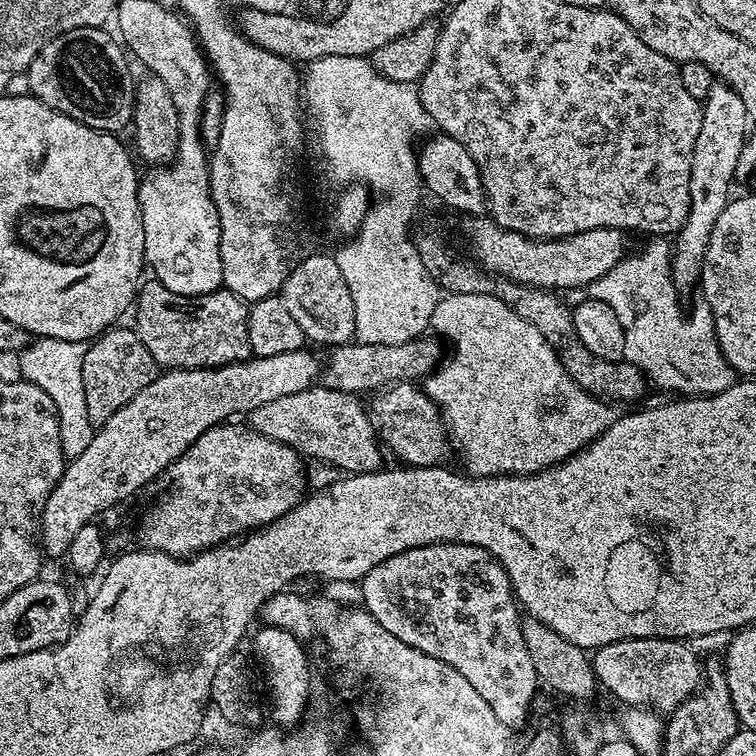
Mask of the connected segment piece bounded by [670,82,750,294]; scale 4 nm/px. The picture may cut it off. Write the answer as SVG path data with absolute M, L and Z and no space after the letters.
M723 82L713 83L710 94L702 101L704 117L698 130L698 142L694 142L694 154L690 166L690 202L686 222L675 233L672 252L672 281L677 292L687 294L700 283L700 271L706 254L706 246L710 242L710 234L714 230L714 222L718 222L718 214L728 205L730 193L728 183L737 179L736 167L738 154L742 154L742 146L749 135L750 121L746 114L746 106L742 106L742 98L733 88Z

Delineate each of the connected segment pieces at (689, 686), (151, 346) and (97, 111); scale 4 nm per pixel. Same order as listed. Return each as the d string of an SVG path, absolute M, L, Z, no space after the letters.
M651 636L645 640L619 640L595 649L590 659L599 687L621 700L621 705L646 708L657 714L670 714L683 700L690 698L702 683L702 660L687 648L684 640L665 640Z
M155 278L141 283L134 301L136 324L134 331L142 338L142 346L150 350L157 366L164 370L174 368L217 368L219 364L233 364L252 356L252 347L248 341L249 305L239 300L232 292L221 290L205 296L183 296L166 290Z
M75 28L51 40L28 67L26 75L31 95L50 106L53 112L66 114L86 126L113 134L123 133L123 128L125 131L132 123L134 79L128 73L129 57L121 41L113 33L112 36L104 28Z

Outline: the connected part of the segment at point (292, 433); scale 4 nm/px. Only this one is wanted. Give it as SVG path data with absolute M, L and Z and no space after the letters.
M313 386L298 394L286 394L275 402L266 402L250 414L250 426L266 438L290 446L301 457L325 460L348 474L374 472L381 467L382 445L369 409L359 395Z

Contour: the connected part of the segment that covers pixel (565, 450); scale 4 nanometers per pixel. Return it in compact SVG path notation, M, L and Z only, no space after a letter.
M490 294L441 295L438 306L432 315L430 328L437 337L443 338L445 341L448 339L452 343L452 357L449 360L447 357L440 367L423 381L422 391L440 407L455 447L457 444L464 451L463 471L469 476L529 476L531 472L541 472L547 468L553 468L559 461L570 458L581 448L587 448L618 419L617 409L609 401L600 400L586 390L582 390L570 378L570 374L566 374L562 362L558 362L558 354L552 349L550 342L546 342L546 338L542 338L540 331L530 322L526 322L526 318L519 316L509 304L502 302L496 296Z

